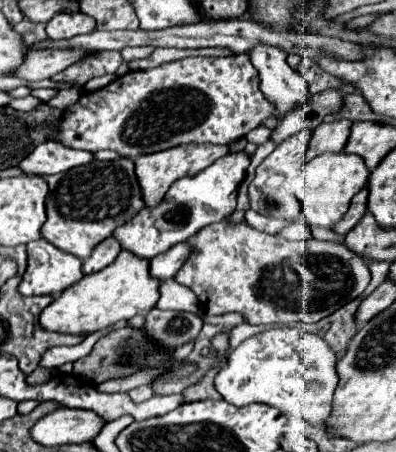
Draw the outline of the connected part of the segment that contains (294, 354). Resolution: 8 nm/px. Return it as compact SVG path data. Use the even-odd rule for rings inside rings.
M272 328L266 332L260 332L248 340L244 340L228 358L228 364L216 374L214 386L222 394L222 398L238 408L248 406L252 402L268 404L274 408L284 410L286 414L300 416L308 422L314 422L318 428L322 428L322 422L330 418L330 406L332 406L332 394L338 386L338 374L336 374L336 354L326 346L326 342L316 336L308 334L300 328Z

